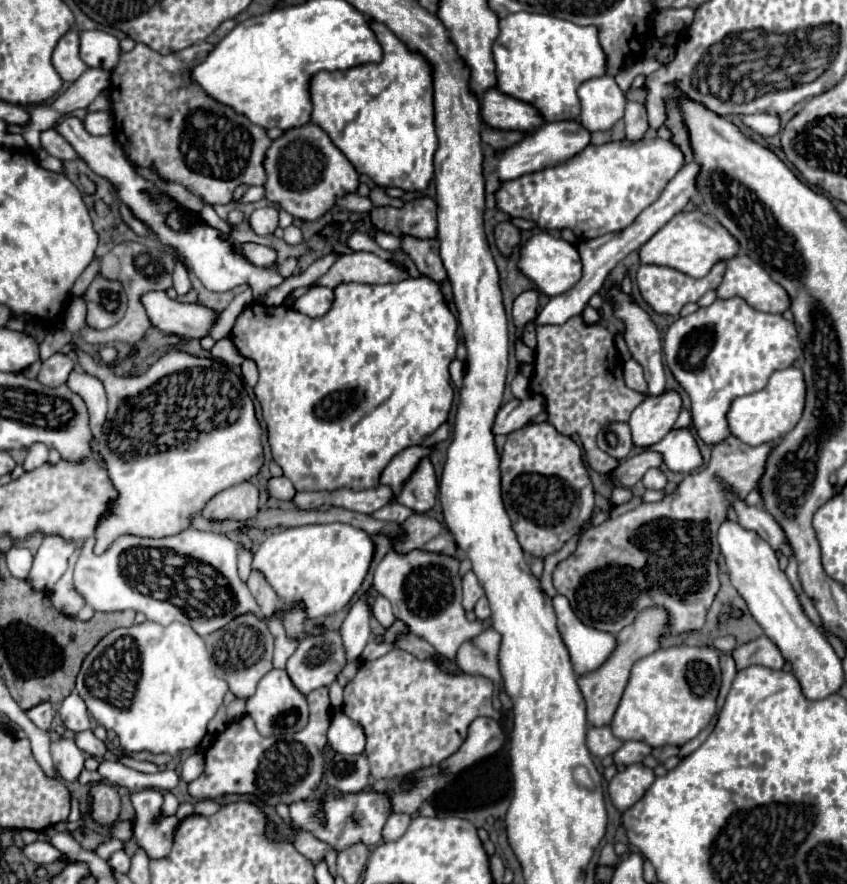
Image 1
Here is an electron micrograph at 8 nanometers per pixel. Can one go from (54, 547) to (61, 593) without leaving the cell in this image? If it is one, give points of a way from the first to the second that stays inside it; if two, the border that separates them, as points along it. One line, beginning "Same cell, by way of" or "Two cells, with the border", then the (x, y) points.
Two cells, with the border (48, 592), (66, 573), (69, 564), (68, 560), (75, 552), (77, 545)

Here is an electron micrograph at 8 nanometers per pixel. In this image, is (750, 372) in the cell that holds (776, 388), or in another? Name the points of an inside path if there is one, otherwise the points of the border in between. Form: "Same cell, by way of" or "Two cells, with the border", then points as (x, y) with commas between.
Two cells, with the border (731, 435), (726, 416), (734, 400), (762, 390), (762, 388), (766, 387), (770, 376), (776, 370), (783, 370), (796, 364)

